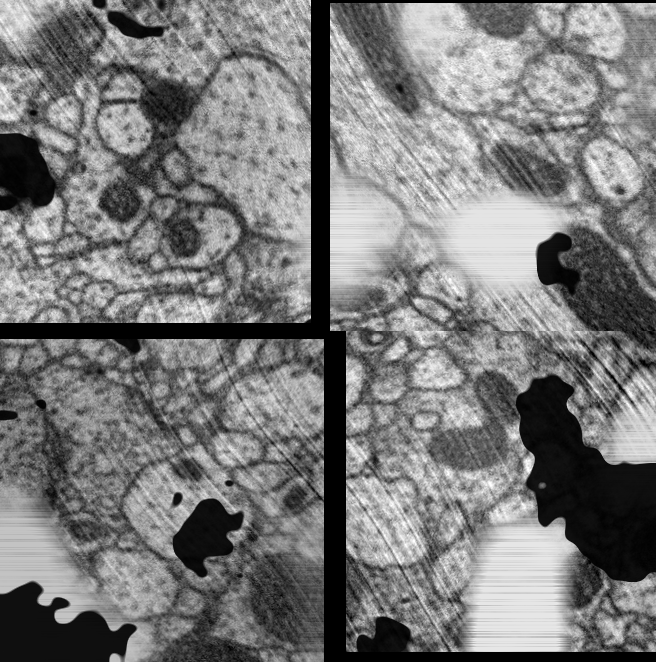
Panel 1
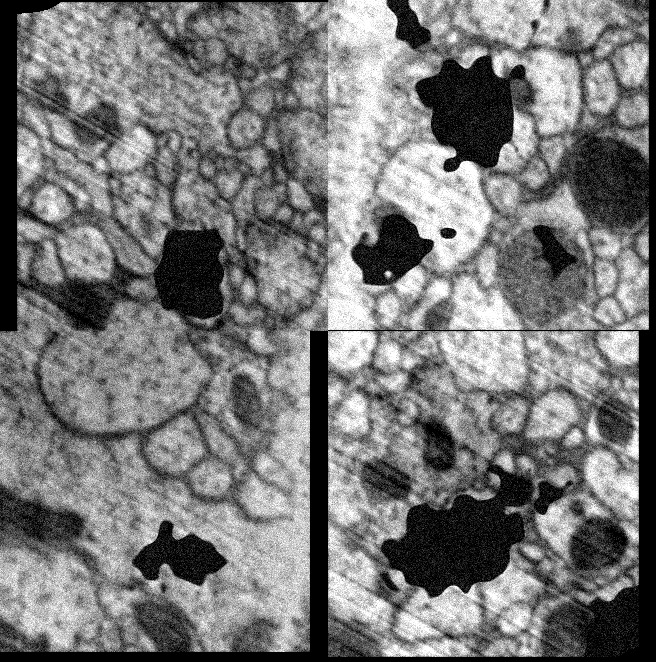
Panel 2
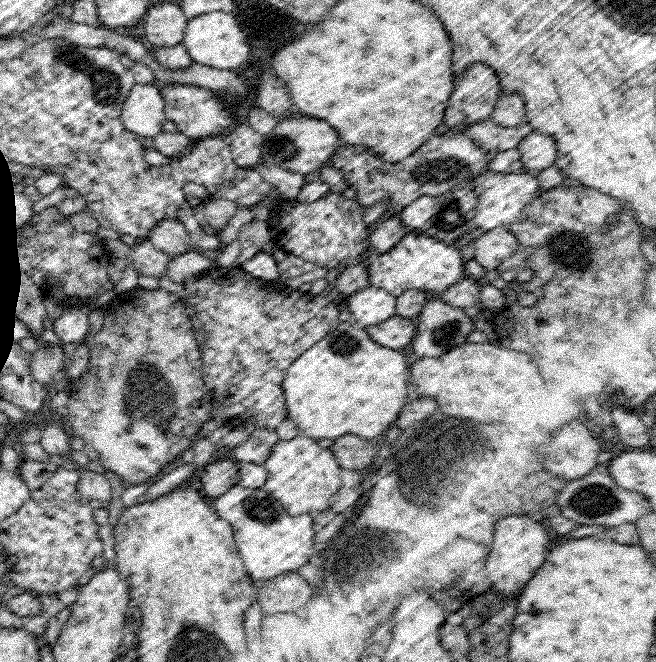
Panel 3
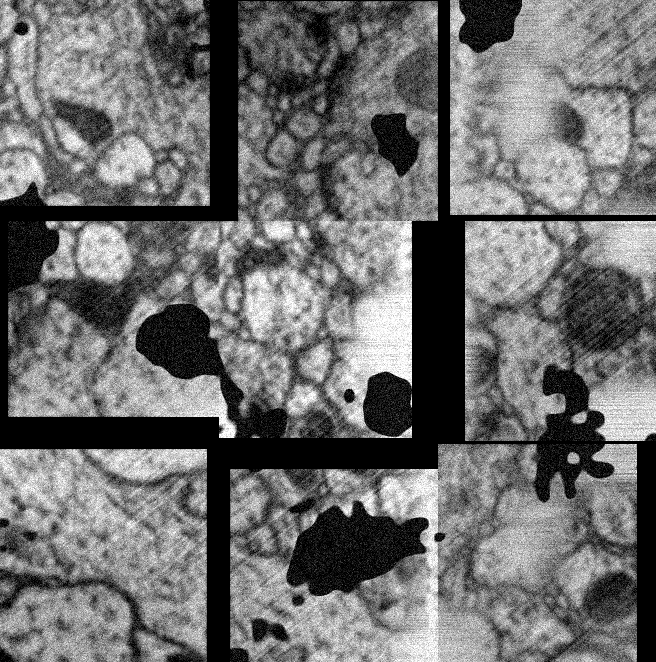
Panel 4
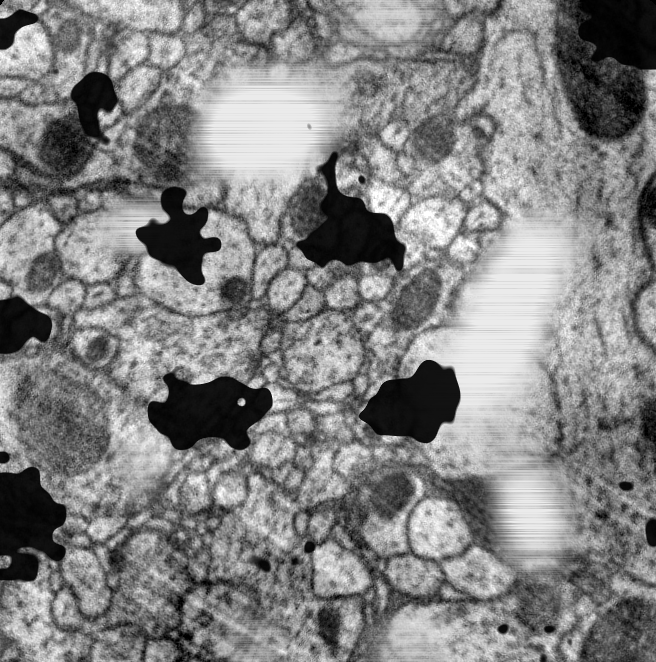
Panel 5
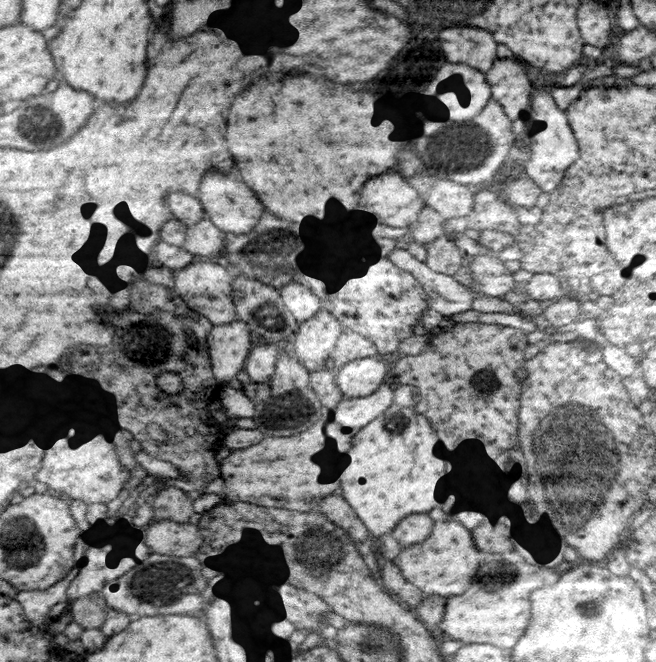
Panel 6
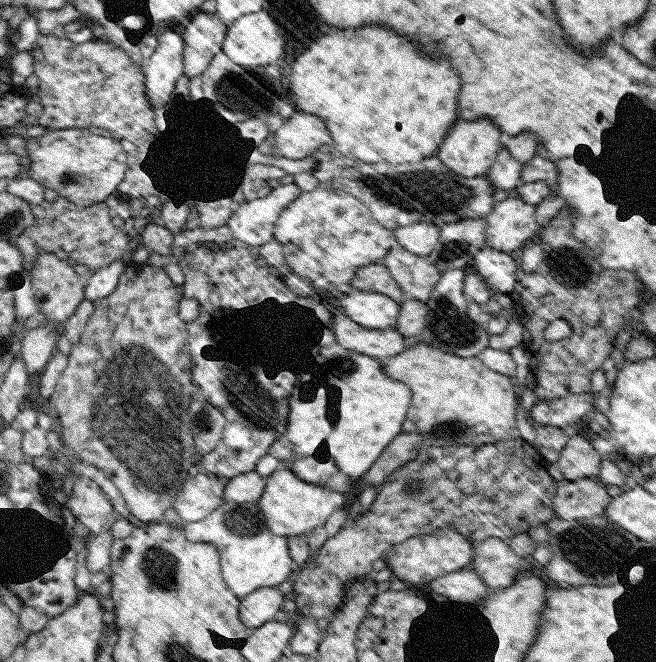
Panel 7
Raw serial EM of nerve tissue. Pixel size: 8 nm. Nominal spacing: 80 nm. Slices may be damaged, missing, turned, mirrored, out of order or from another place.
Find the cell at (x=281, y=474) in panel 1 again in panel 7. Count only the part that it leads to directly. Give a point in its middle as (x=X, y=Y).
(x=387, y=343)

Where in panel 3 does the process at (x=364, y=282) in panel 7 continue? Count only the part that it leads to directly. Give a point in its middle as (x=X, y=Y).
(x=354, y=279)

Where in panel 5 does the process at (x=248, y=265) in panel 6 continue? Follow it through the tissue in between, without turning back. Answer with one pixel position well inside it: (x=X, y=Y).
(x=420, y=298)

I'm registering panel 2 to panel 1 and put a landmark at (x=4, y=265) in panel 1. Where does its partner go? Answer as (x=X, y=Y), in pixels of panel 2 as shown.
(x=171, y=95)

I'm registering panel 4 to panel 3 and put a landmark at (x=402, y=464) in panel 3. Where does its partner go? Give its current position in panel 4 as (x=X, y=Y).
(x=589, y=275)

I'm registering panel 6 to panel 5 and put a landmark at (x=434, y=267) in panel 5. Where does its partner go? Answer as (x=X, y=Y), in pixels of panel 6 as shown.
(x=239, y=252)

